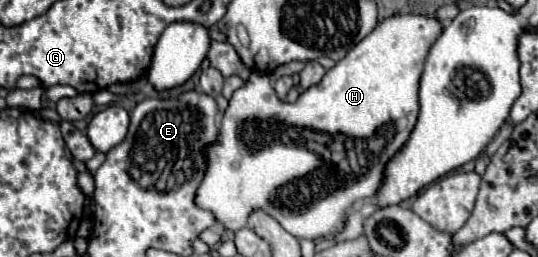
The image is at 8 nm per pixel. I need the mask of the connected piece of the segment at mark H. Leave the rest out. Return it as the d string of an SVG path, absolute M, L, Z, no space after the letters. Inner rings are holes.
M390 16L360 40L324 78L304 90L296 102L278 100L268 88L268 76L252 72L246 84L234 90L218 128L218 140L206 148L206 172L196 192L196 204L214 214L226 230L246 226L250 212L264 210L296 238L316 240L340 232L346 212L356 200L374 198L384 182L384 168L408 142L418 120L418 82L430 46L442 28L428 16Z

